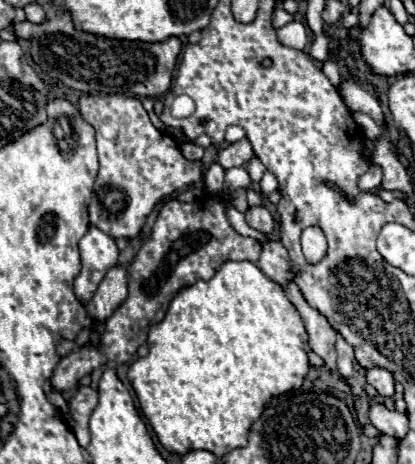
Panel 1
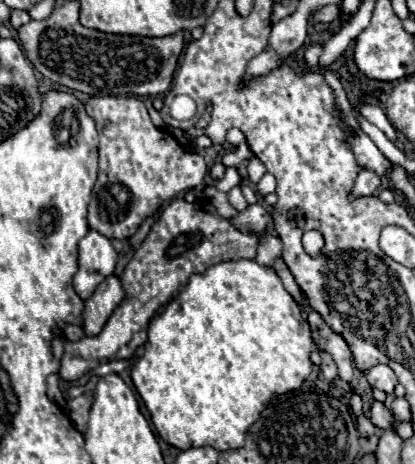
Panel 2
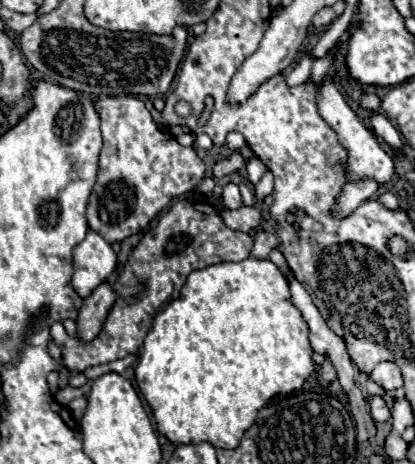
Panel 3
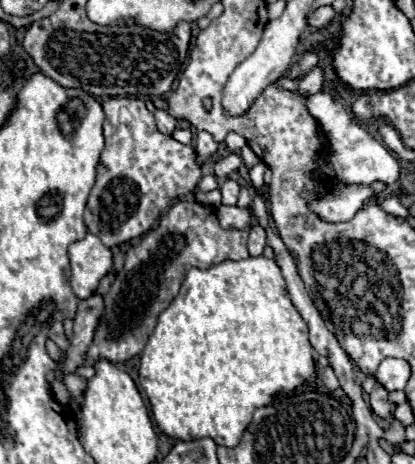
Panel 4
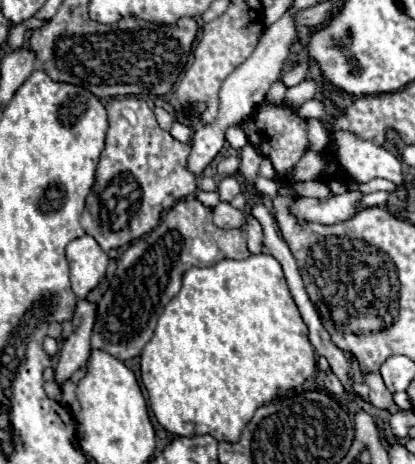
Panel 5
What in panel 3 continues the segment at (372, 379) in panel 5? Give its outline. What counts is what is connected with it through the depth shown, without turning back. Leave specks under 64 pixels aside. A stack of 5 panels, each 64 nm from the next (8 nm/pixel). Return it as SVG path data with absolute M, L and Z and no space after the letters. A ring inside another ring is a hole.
M372 396L370 398L370 414L374 422L388 422L390 420L390 410L382 396Z

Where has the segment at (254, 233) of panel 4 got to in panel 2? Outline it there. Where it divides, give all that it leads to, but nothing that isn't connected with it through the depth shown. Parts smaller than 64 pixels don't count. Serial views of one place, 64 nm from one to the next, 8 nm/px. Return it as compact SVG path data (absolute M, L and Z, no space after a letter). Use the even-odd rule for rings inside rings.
M264 234L260 236L260 244L258 244L258 256L256 262L268 268L274 268L274 262L282 258L282 242L278 236L270 236Z

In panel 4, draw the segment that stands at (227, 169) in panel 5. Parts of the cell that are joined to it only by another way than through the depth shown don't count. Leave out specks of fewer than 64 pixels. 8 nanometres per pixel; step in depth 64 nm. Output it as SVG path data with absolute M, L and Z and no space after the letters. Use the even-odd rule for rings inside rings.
M232 152L232 154L228 154L226 158L222 158L222 160L216 162L214 172L216 172L218 178L224 178L224 176L230 176L232 172L236 172L240 166L242 166L242 158Z

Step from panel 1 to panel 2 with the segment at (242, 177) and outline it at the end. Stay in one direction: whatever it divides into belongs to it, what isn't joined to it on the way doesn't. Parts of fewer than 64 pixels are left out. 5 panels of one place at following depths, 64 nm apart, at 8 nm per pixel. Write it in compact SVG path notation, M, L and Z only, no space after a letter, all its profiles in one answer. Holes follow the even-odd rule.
M226 168L226 174L224 174L224 178L220 182L216 182L216 188L222 190L222 192L228 192L234 186L240 186L240 184L242 184L240 172L236 168Z

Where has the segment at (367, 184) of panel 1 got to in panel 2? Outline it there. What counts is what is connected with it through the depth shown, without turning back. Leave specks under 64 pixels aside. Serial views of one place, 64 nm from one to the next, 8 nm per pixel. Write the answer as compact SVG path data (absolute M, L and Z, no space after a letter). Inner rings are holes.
M362 170L356 178L352 192L356 192L356 196L370 196L378 190L378 186L380 186L380 176L372 170Z

